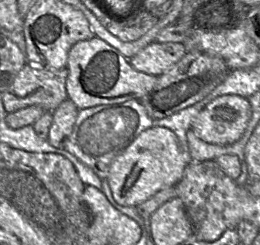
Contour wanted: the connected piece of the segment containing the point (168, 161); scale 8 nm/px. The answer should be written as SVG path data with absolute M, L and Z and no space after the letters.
M161 126L141 132L134 141L112 161L106 180L113 199L122 206L137 206L158 191L175 186L182 178L186 161L176 134Z

